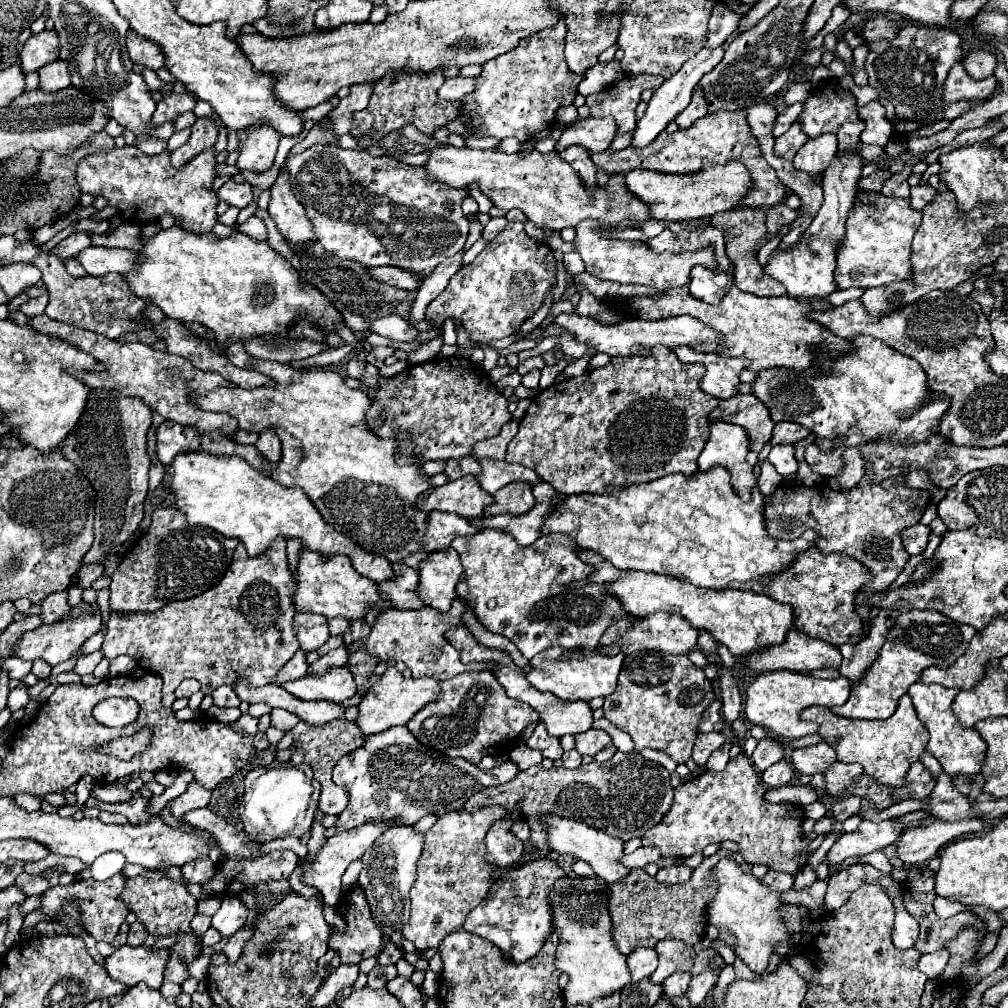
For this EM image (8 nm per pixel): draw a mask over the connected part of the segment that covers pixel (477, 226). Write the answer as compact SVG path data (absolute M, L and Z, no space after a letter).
M479 221L470 224L469 235L465 242L463 251L468 250L480 238L483 230L484 230L484 226Z

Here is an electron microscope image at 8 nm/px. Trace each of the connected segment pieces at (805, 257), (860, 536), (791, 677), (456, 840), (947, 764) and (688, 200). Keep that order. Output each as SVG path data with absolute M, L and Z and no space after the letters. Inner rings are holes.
M850 156L848 160L834 158L830 168L824 172L824 202L822 208L818 210L816 218L812 224L806 228L806 232L800 236L798 244L784 252L774 252L774 256L768 260L764 266L764 272L778 282L782 282L788 290L790 298L828 298L832 292L838 290L836 280L834 280L834 270L836 270L836 256L840 242L844 240L846 232L846 218L848 212L852 210L852 204L858 194L858 178L860 178L860 156Z
M892 476L884 482L872 484L862 478L860 486L850 490L832 490L830 486L802 486L796 482L784 482L776 488L772 500L766 500L766 528L772 538L794 538L808 528L816 530L822 538L816 546L828 552L844 552L872 572L874 580L864 584L862 591L884 592L904 570L910 554L902 546L900 532L920 522L930 494L926 490L908 488L904 476Z
M790 670L762 672L746 688L744 714L748 722L774 730L780 738L804 738L808 734L816 734L818 724L800 720L802 710L806 710L808 706L826 706L826 708L840 706L848 700L848 696L850 696L850 682L842 676L834 680L822 680L810 674L798 674Z
M484 808L478 812L454 810L436 820L430 828L430 838L424 840L424 848L416 868L416 882L410 890L410 920L402 930L418 950L440 946L444 936L464 926L466 916L488 894L490 872L496 868L484 858L484 838L488 828L504 818L504 808ZM480 840L480 846L478 846Z
M916 682L910 686L908 694L914 702L914 708L918 712L920 722L926 726L930 740L926 744L926 752L930 752L944 768L948 776L952 776L956 788L968 796L970 794L970 782L976 774L980 774L982 764L986 760L986 742L974 728L960 728L954 712L952 712L952 702L960 690L958 688L944 688L940 684L924 684Z
M724 164L704 168L698 176L664 176L662 172L648 170L632 170L624 176L624 184L628 192L640 198L652 218L656 220L690 220L702 216L714 216L722 210L730 210L736 206L736 200L748 192L748 170L742 164Z

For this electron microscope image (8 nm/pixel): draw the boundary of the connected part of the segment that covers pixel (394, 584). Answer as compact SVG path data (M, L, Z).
M400 564L394 566L394 574L394 580L380 584L380 594L392 600L392 606L400 610L424 608L426 604L418 596L418 574L412 572L412 568L400 568Z

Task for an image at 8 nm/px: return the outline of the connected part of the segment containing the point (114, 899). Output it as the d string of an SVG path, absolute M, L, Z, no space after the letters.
M118 872L114 874L112 878L104 880L104 882L96 882L94 878L88 878L88 880L74 880L72 884L68 886L54 886L54 888L48 888L44 894L42 894L42 904L40 908L48 914L48 916L54 916L60 906L64 902L70 902L70 900L80 900L80 914L82 914L82 928L92 934L96 940L104 940L104 942L112 942L120 924L126 920L128 916L128 906L124 904L124 900L120 898L120 892L124 890L124 884L126 884L128 876L124 872Z

